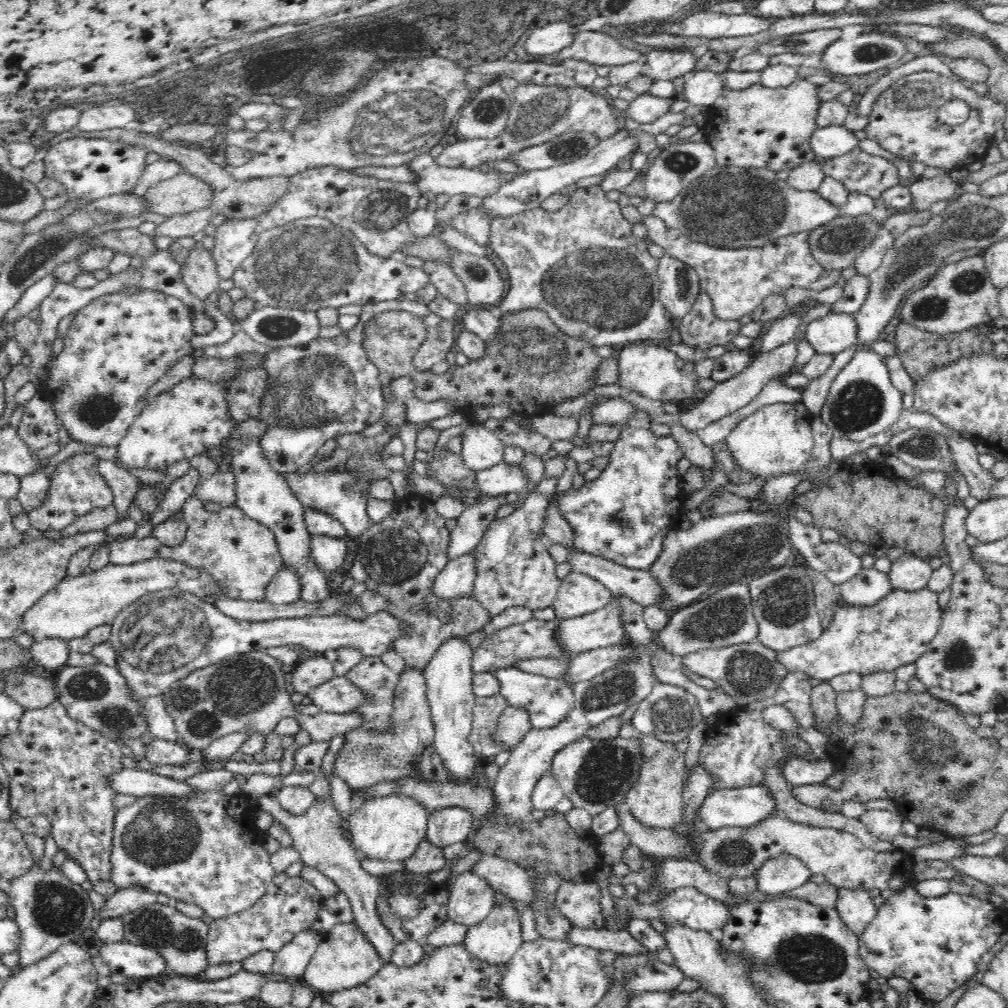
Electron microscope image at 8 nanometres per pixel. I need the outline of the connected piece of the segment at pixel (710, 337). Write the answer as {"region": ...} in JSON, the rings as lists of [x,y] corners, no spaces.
{"region":[[[700,289],[700,296],[694,306],[684,318],[674,321],[679,340],[694,348],[694,350],[708,350],[712,346],[724,346],[732,342],[742,324],[739,320],[721,320],[716,316],[713,303],[709,295]]]}

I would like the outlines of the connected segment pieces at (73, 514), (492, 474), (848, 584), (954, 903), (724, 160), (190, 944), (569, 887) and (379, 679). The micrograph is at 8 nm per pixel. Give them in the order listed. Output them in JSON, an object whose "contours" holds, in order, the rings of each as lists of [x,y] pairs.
{"contours":[[[[78,452],[57,466],[50,478],[48,496],[39,507],[26,512],[34,528],[43,532],[60,531],[70,526],[78,516],[113,504],[114,493],[106,479],[98,473],[98,460],[98,456],[92,452]]],[[[499,462],[476,473],[476,492],[488,496],[506,495],[509,492],[524,490],[529,478],[523,471],[521,464]]],[[[862,568],[854,578],[839,585],[839,602],[846,606],[874,606],[893,591],[888,575],[876,568]]],[[[906,886],[904,890],[896,891],[896,894],[889,896],[883,905],[878,909],[876,918],[862,931],[859,936],[859,955],[863,958],[863,961],[869,968],[873,968],[879,973],[879,976],[886,977],[891,982],[896,977],[906,978],[910,984],[916,988],[919,993],[922,993],[926,1002],[941,1002],[945,1000],[958,986],[963,986],[966,982],[970,981],[971,977],[977,971],[978,964],[982,960],[982,954],[988,952],[1003,933],[1002,925],[1000,925],[1000,916],[998,916],[998,907],[991,903],[989,900],[978,899],[972,895],[966,895],[961,893],[949,892],[939,897],[924,897],[918,894],[915,886]]],[[[799,77],[790,86],[780,88],[768,88],[762,86],[761,82],[749,86],[746,90],[730,90],[724,87],[723,93],[716,99],[713,106],[706,109],[707,119],[702,132],[712,145],[718,167],[766,168],[775,173],[780,170],[792,170],[801,164],[817,160],[810,146],[810,136],[819,127],[816,116],[818,116],[820,104],[818,85]]],[[[173,903],[149,904],[124,914],[121,919],[124,923],[125,940],[144,948],[155,949],[160,956],[164,957],[169,974],[196,976],[210,965],[205,949],[209,924],[200,918],[186,916],[176,909]]],[[[564,881],[556,891],[554,907],[560,909],[573,926],[604,929],[605,919],[600,908],[601,893],[594,881]]],[[[365,656],[358,666],[348,670],[348,674],[345,677],[368,695],[368,700],[360,706],[360,709],[357,709],[354,713],[349,713],[360,715],[365,721],[355,730],[379,730],[383,734],[388,734],[388,730],[392,726],[394,693],[399,681],[399,675],[394,671],[392,672],[392,669],[382,661],[380,656]]]]}

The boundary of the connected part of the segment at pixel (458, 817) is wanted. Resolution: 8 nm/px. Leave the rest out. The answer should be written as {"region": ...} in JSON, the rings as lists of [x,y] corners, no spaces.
{"region":[[[460,807],[441,808],[429,814],[426,837],[433,846],[446,848],[464,842],[477,825],[469,810]]]}

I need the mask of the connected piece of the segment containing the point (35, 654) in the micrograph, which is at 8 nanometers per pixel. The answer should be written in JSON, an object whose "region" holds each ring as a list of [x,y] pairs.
{"region":[[[44,638],[34,641],[29,650],[32,662],[48,670],[56,670],[66,665],[71,651],[69,641],[61,638]]]}

